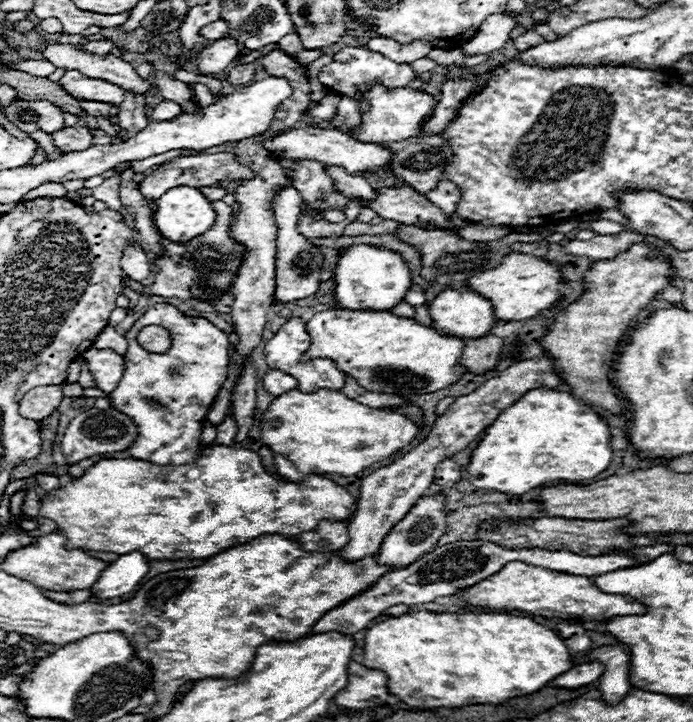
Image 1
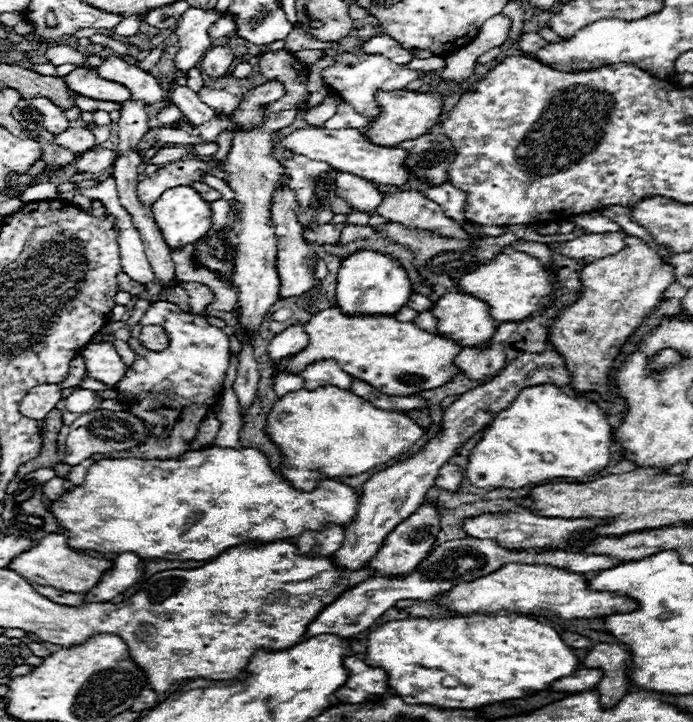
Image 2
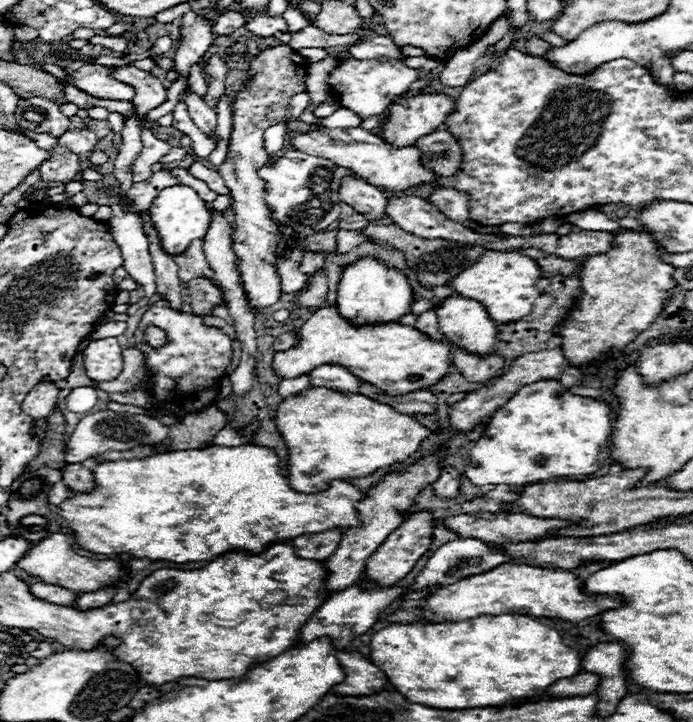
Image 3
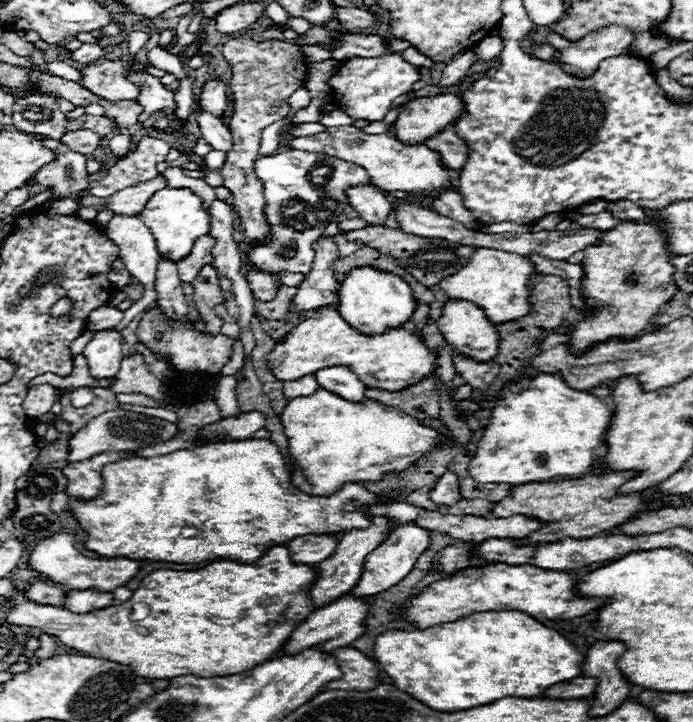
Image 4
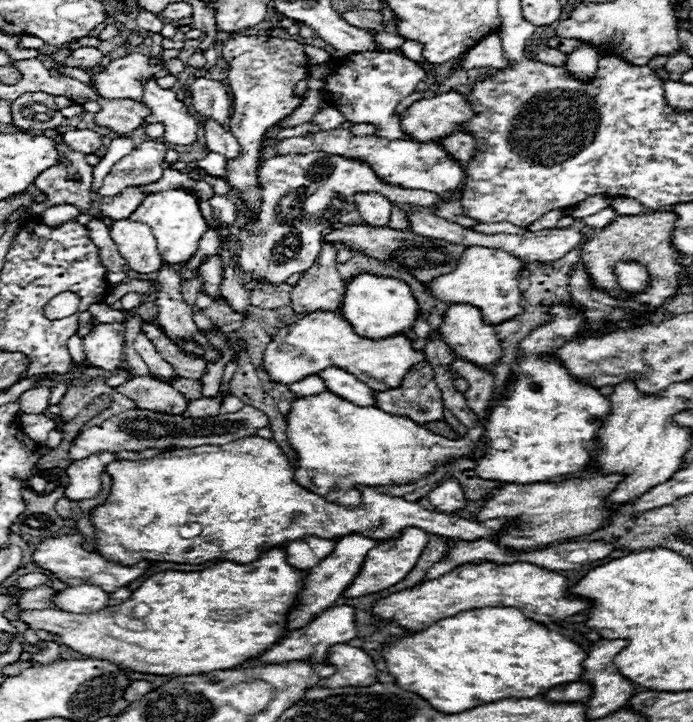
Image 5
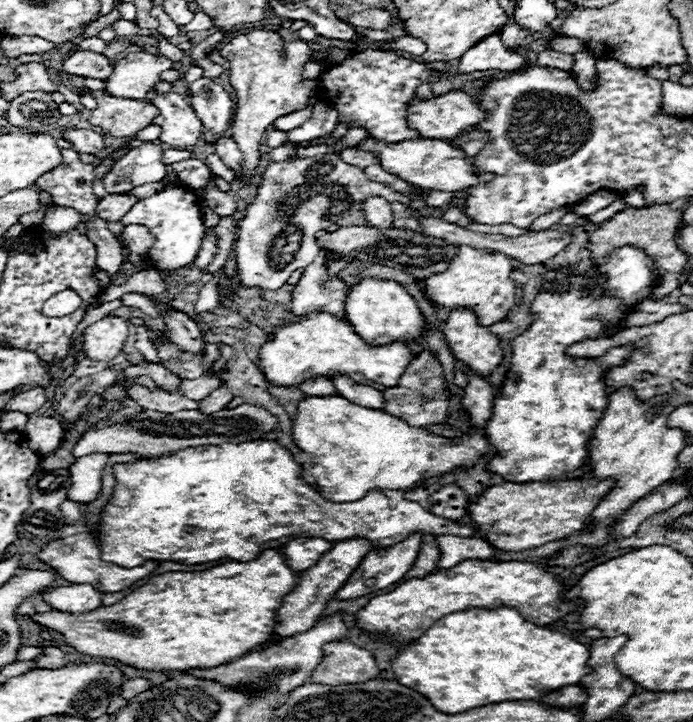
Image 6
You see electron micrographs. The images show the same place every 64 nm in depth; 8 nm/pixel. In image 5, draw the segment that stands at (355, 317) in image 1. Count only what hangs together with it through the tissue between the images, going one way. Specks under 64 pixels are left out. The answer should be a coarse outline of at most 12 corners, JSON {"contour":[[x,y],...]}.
{"contour":[[338,312],[272,338],[264,370],[294,384],[346,368],[376,392],[424,360],[406,336],[368,340]]}

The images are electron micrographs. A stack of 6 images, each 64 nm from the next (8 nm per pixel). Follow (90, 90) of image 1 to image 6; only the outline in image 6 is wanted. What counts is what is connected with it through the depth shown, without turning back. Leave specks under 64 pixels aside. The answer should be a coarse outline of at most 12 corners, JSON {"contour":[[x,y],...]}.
{"contour":[[148,52],[118,60],[106,80],[116,98],[144,100],[172,60]]}

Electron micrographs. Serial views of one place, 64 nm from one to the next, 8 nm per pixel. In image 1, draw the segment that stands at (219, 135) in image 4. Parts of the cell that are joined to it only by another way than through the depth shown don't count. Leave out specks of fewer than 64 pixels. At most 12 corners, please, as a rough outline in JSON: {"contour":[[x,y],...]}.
{"contour":[[164,72],[154,84],[166,100],[180,104],[184,112],[202,108],[192,102],[192,90]]}

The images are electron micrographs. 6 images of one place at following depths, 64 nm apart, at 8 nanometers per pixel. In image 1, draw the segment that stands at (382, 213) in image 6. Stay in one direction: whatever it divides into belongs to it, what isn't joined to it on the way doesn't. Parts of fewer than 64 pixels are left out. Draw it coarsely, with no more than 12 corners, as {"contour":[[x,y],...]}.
{"contour":[[326,168],[336,192],[366,206],[376,190],[344,168]]}

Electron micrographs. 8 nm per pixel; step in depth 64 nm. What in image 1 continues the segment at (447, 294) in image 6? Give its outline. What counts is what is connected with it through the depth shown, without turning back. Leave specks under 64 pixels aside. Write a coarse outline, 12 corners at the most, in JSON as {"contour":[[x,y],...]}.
{"contour":[[510,252],[466,280],[496,320],[530,320],[560,298],[560,266]]}

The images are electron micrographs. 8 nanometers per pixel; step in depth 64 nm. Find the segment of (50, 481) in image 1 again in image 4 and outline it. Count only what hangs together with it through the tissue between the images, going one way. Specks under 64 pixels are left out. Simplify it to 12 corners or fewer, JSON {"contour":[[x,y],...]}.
{"contour":[[58,492],[52,498],[52,510],[56,514],[68,512],[70,496]]}

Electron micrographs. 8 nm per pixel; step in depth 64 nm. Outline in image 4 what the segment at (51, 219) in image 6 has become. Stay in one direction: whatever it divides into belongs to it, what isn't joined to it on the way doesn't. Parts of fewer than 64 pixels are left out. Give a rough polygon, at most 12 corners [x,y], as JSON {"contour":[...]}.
{"contour":[[58,200],[46,210],[52,216],[76,216],[74,200]]}

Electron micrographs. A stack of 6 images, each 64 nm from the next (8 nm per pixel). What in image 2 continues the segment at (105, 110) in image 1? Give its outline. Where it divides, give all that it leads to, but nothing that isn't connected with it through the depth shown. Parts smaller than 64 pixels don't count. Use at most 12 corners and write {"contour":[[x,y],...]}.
{"contour":[[70,92],[70,98],[82,112],[121,110],[122,104],[90,100]]}

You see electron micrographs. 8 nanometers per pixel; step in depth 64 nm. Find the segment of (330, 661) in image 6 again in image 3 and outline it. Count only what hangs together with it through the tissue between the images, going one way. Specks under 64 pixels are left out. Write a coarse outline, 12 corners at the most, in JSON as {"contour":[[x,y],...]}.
{"contour":[[338,652],[346,680],[330,692],[374,694],[386,686],[386,674],[360,652]]}

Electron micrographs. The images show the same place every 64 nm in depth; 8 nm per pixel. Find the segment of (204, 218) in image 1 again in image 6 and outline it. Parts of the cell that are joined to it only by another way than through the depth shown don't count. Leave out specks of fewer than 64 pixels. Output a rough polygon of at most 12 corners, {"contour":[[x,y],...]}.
{"contour":[[170,186],[138,200],[122,226],[156,238],[160,272],[192,264],[206,230],[198,198]]}

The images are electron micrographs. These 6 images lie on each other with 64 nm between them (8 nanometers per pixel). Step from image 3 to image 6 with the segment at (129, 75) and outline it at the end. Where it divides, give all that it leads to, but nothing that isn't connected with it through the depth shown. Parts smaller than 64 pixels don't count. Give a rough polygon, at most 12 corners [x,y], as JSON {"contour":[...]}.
{"contour":[[148,92],[160,142],[190,148],[202,122],[180,94]]}

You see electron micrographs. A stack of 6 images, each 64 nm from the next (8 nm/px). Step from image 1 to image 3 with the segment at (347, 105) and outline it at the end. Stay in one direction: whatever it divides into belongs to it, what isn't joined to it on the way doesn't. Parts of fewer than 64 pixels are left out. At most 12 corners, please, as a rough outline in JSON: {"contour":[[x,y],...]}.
{"contour":[[338,108],[332,116],[322,118],[326,128],[358,126],[362,118],[348,108]]}

